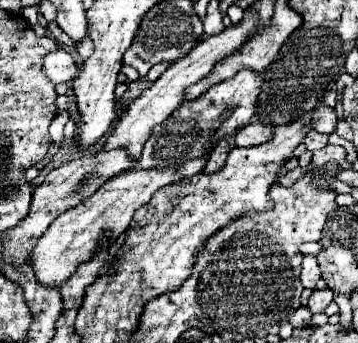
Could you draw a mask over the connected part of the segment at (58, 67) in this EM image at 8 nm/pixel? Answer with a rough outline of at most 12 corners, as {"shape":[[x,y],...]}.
{"shape":[[59,47],[47,53],[43,73],[53,83],[79,75],[77,59]]}

